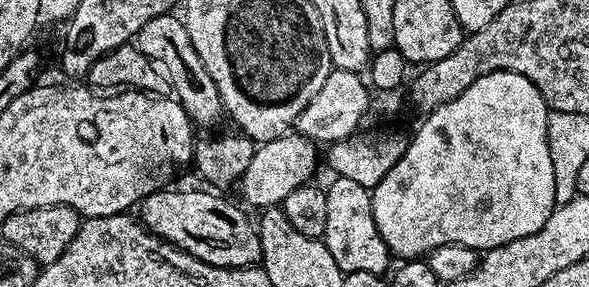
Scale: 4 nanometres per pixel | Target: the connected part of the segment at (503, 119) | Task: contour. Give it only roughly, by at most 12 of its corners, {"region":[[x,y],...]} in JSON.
{"region":[[517,73],[430,112],[371,191],[388,252],[486,253],[555,210]]}

